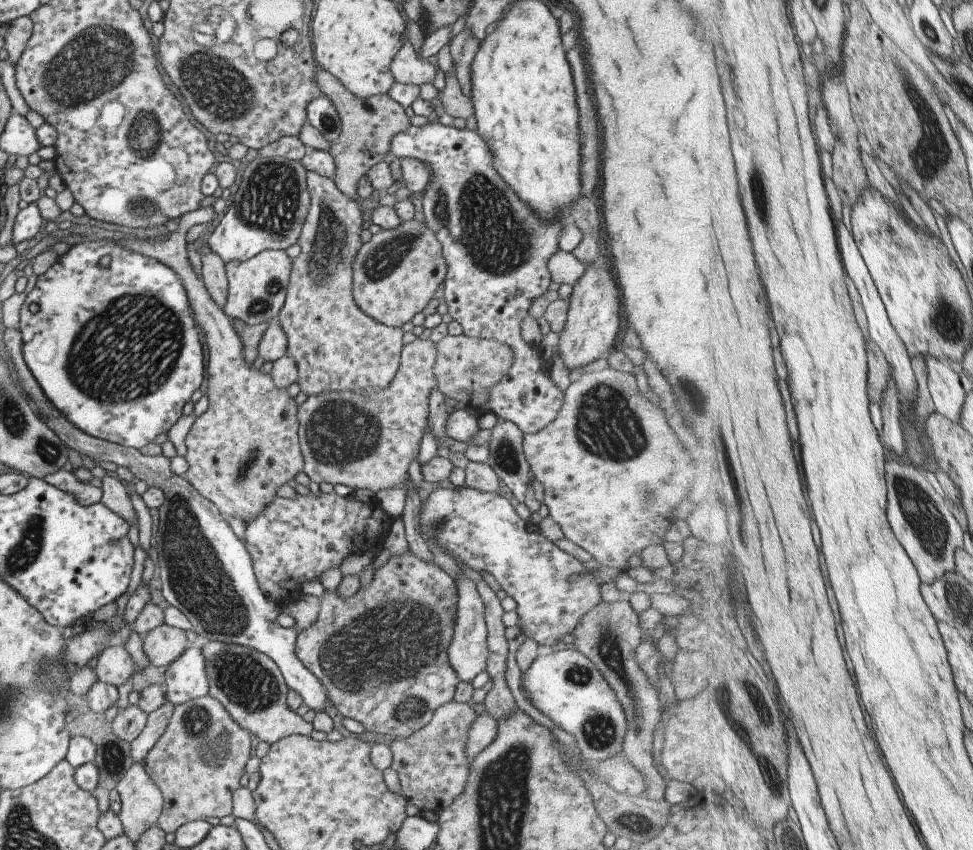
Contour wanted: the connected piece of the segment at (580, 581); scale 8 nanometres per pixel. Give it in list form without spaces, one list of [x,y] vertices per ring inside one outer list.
[[[463,484],[463,486],[453,487],[452,489],[440,487],[435,488],[429,492],[425,501],[419,504],[418,523],[419,532],[427,546],[435,543],[444,550],[445,554],[453,559],[455,564],[459,563],[461,565],[465,565],[465,567],[477,572],[477,574],[487,572],[493,576],[494,580],[499,584],[499,588],[507,594],[507,597],[511,597],[515,600],[517,608],[514,608],[514,611],[517,613],[517,618],[519,618],[517,626],[520,628],[523,636],[525,636],[525,638],[535,640],[539,646],[553,646],[553,644],[557,642],[555,640],[559,640],[561,636],[569,634],[569,632],[571,632],[571,630],[581,622],[581,616],[583,616],[583,614],[587,614],[587,612],[589,612],[589,610],[591,610],[591,608],[601,600],[599,596],[600,584],[597,582],[597,578],[589,572],[590,570],[584,568],[581,562],[576,558],[573,558],[570,554],[567,554],[564,550],[561,550],[561,548],[550,542],[547,538],[543,538],[543,535],[539,534],[539,530],[533,530],[527,522],[523,522],[523,520],[517,516],[515,509],[511,507],[511,502],[500,496],[497,491],[479,492],[479,490],[469,488],[469,486],[466,486],[465,484]]]

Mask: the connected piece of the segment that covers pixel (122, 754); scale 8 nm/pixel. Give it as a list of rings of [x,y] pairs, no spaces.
[[[109,732],[101,744],[96,746],[94,765],[97,769],[97,784],[92,795],[95,798],[98,814],[105,814],[109,806],[109,792],[115,788],[117,782],[132,765],[130,743],[117,738]]]

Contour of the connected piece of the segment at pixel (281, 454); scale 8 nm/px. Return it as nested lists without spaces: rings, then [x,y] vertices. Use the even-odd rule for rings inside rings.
[[[181,229],[173,231],[167,238],[155,242],[139,238],[120,238],[115,242],[123,248],[129,248],[131,252],[143,254],[143,256],[153,258],[159,264],[171,268],[183,284],[195,326],[198,326],[204,334],[209,355],[205,392],[208,406],[199,417],[194,419],[184,438],[186,446],[184,459],[188,468],[184,479],[197,491],[197,494],[217,507],[225,522],[227,522],[227,516],[231,516],[231,518],[239,518],[241,524],[244,525],[245,522],[253,520],[257,514],[261,514],[261,510],[275,498],[275,490],[279,486],[289,482],[297,472],[302,470],[303,459],[299,450],[297,416],[295,416],[298,407],[293,402],[294,398],[287,394],[287,388],[275,388],[269,373],[263,374],[260,369],[255,370],[245,362],[243,344],[233,330],[232,320],[227,318],[222,309],[217,308],[215,302],[209,298],[202,281],[189,264],[185,253],[185,236]]]

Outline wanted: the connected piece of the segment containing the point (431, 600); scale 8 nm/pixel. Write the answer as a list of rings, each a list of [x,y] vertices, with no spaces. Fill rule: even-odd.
[[[409,549],[403,556],[389,557],[385,564],[381,564],[375,572],[373,578],[367,586],[361,586],[357,592],[349,598],[341,598],[337,591],[329,592],[324,590],[323,596],[319,598],[319,614],[317,620],[307,626],[305,630],[301,630],[296,634],[296,641],[294,646],[295,656],[301,664],[317,678],[318,681],[324,686],[329,700],[330,706],[335,708],[334,712],[343,717],[352,718],[361,724],[366,732],[377,732],[377,734],[387,734],[387,736],[394,737],[395,739],[405,738],[411,736],[415,732],[419,732],[419,728],[423,728],[425,724],[431,722],[433,711],[436,708],[441,708],[452,700],[455,686],[457,686],[458,678],[455,671],[447,660],[447,647],[453,636],[454,620],[457,618],[457,588],[455,582],[451,579],[437,564],[425,564],[419,558],[416,558]]]

